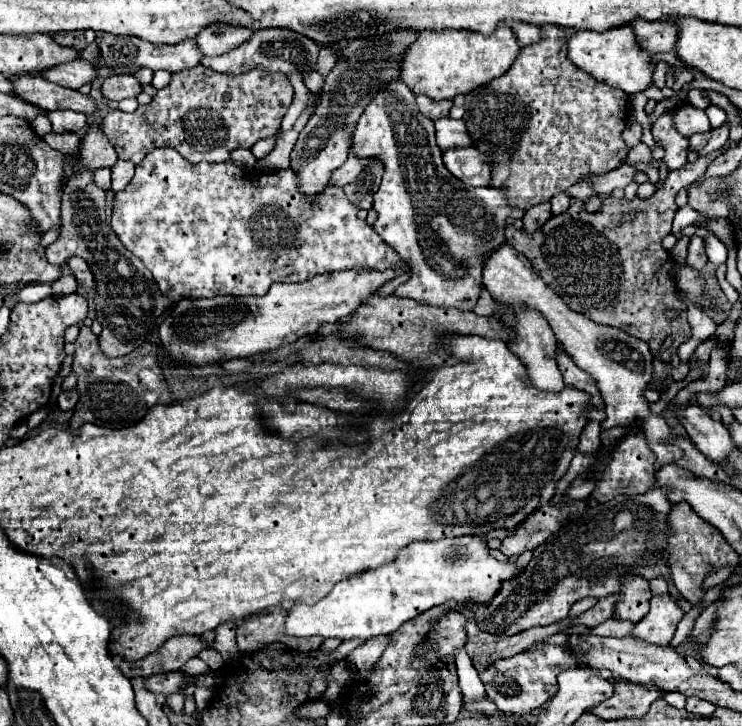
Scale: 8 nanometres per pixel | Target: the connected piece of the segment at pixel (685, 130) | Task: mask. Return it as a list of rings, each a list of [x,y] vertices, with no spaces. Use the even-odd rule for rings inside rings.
[[[682,103],[674,109],[670,109],[676,131],[680,131],[684,137],[690,137],[694,133],[704,133],[710,131],[710,121],[708,115],[702,109],[692,107],[690,103]]]

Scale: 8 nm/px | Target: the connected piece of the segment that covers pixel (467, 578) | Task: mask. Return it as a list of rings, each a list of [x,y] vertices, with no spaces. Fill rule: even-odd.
[[[464,535],[464,537],[452,537],[452,539],[438,539],[438,541],[414,541],[412,545],[406,545],[396,555],[396,561],[390,561],[388,565],[382,565],[380,569],[368,569],[362,575],[348,577],[334,585],[334,589],[326,595],[326,599],[318,601],[316,605],[304,605],[296,603],[292,611],[288,611],[286,619],[286,635],[292,637],[312,637],[320,635],[324,639],[338,637],[338,639],[368,639],[376,635],[388,635],[394,633],[404,621],[410,621],[412,617],[438,607],[450,599],[458,603],[472,603],[472,605],[486,605],[490,599],[494,599],[502,585],[506,581],[516,579],[522,573],[522,567],[516,563],[500,563],[490,555],[488,541],[480,535]]]

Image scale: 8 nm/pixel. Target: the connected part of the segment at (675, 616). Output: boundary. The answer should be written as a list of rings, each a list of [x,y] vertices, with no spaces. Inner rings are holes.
[[[670,595],[652,597],[650,601],[650,613],[634,625],[632,637],[640,637],[642,641],[668,647],[678,621],[684,617],[684,611],[678,609],[676,601]]]

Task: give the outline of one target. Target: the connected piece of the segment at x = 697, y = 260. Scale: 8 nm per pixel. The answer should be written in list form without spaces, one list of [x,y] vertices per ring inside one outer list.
[[[692,237],[690,241],[690,247],[688,247],[688,257],[686,257],[686,265],[692,267],[692,269],[702,269],[706,265],[706,253],[704,253],[704,239],[700,237]]]

